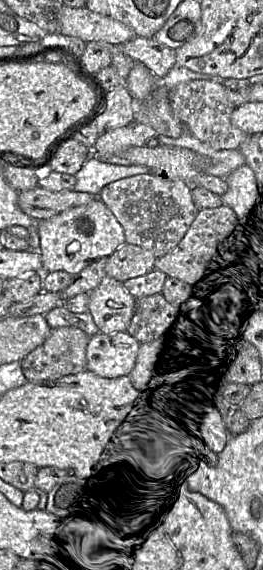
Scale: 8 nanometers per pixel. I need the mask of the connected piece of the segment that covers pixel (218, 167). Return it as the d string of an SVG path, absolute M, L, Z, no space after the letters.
M183 125L179 138L158 135L158 142L172 147L183 147L192 150L205 159L207 174L226 178L232 171L245 164L239 149L216 150L194 137Z

